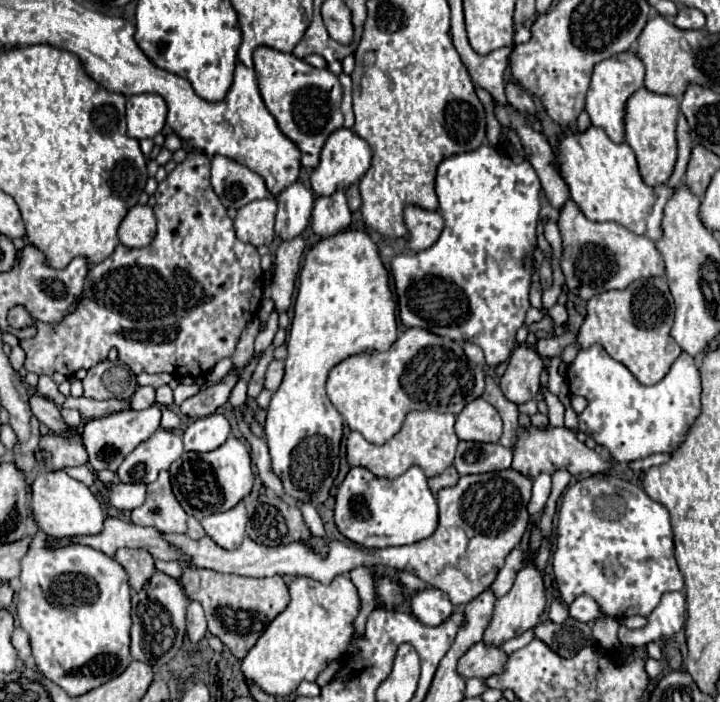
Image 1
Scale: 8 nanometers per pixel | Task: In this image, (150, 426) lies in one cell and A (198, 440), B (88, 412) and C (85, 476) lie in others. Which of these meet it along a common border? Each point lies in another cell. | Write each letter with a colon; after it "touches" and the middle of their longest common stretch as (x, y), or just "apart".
A: apart
B: touches (107, 415)
C: touches (91, 468)

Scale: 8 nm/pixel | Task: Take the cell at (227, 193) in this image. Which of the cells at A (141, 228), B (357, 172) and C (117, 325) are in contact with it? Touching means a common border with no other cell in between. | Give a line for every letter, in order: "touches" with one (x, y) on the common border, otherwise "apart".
A: apart
B: apart
C: touches (213, 187)

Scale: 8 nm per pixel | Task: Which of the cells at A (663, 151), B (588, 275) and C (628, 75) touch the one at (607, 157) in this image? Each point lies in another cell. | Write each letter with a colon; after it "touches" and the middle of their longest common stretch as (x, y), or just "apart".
A: touches (639, 169)
B: touches (611, 221)
C: touches (607, 135)

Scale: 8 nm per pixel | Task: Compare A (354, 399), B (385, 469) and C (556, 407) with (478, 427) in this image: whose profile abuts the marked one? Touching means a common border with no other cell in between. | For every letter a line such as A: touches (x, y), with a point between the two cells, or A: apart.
A: touches (467, 403)
B: touches (454, 430)
C: apart

